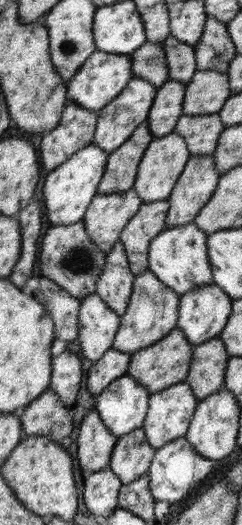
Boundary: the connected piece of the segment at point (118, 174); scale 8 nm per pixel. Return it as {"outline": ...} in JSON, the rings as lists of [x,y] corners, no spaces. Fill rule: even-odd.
{"outline":[[[143,121],[129,136],[127,140],[119,148],[108,153],[107,164],[101,182],[98,184],[96,194],[101,193],[119,193],[127,192],[134,188],[134,182],[138,171],[138,164],[147,148],[147,145],[154,139],[154,135],[150,133],[149,123]]]}

